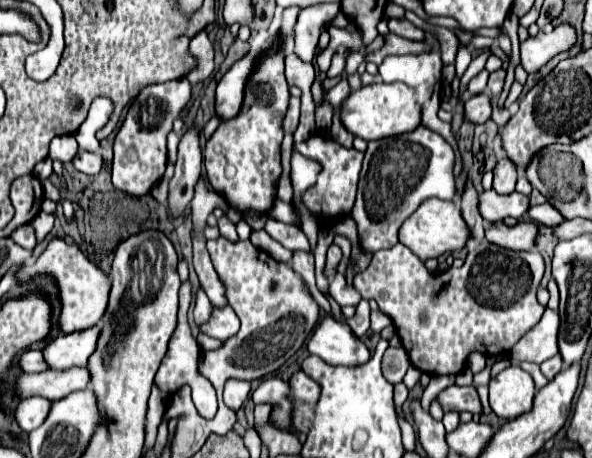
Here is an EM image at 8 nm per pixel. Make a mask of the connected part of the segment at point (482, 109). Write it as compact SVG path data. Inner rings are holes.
M474 95L464 103L464 119L478 125L478 123L486 123L492 115L492 107L490 107L490 95Z

